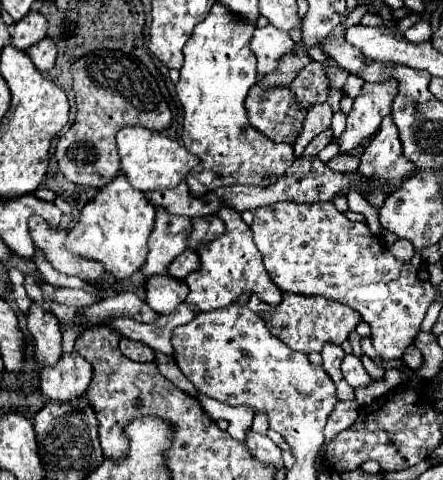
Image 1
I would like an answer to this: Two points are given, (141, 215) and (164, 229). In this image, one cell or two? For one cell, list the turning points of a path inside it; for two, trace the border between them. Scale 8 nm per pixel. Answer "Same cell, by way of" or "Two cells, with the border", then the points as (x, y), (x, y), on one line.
Two cells, with the border (141, 270), (142, 266), (144, 265), (144, 262), (146, 261), (146, 254), (149, 254), (148, 242), (151, 231), (154, 229), (156, 208)

